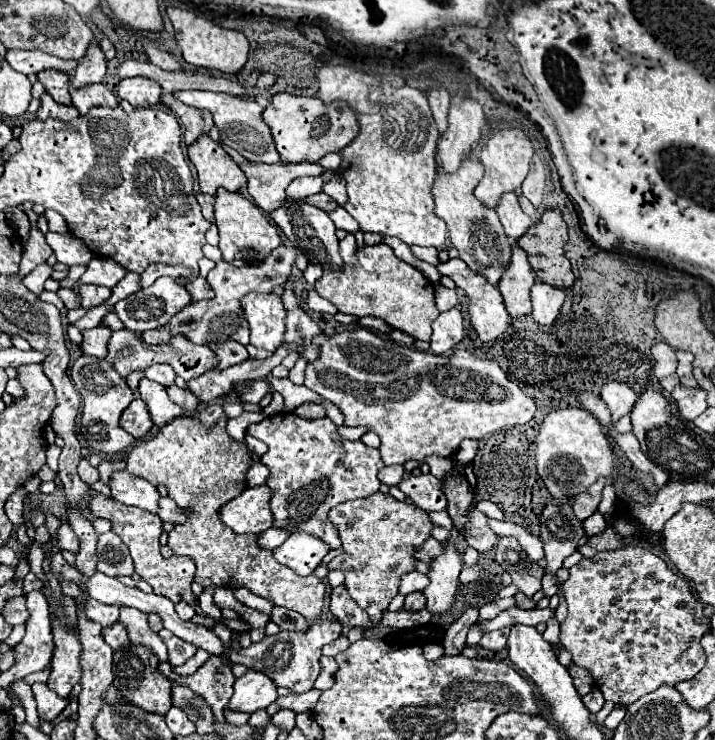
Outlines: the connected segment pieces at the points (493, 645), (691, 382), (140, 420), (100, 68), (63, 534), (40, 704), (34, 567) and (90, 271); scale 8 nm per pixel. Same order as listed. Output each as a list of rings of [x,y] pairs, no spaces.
[[[505,627],[501,630],[495,630],[495,632],[489,632],[489,634],[483,634],[479,646],[485,648],[485,650],[493,650],[493,652],[499,652],[507,646],[507,638],[510,633],[510,628]]]
[[[679,350],[679,352],[677,352],[677,360],[679,360],[677,376],[679,376],[681,384],[687,386],[687,388],[695,388],[697,382],[695,382],[695,378],[693,378],[693,354]]]
[[[139,398],[139,400],[133,400],[123,416],[121,416],[121,426],[135,438],[135,440],[141,440],[151,428],[153,428],[153,422],[151,422],[151,416],[149,416],[149,410],[145,406],[145,402]]]
[[[87,20],[89,28],[93,30],[95,34],[95,40],[93,44],[89,46],[87,54],[81,58],[73,78],[71,78],[71,84],[73,86],[91,86],[91,84],[99,84],[105,76],[105,70],[107,70],[107,60],[105,56],[101,54],[101,48],[99,48],[99,30],[91,24],[91,20]]]
[[[61,522],[59,526],[59,550],[71,550],[73,554],[77,554],[77,536],[73,534],[71,526],[67,522]]]
[[[33,684],[33,694],[35,694],[35,702],[37,702],[37,712],[41,720],[53,720],[67,704],[69,700],[53,694],[53,690],[47,688],[47,684]]]
[[[33,541],[31,544],[31,549],[28,555],[29,563],[31,571],[43,581],[44,586],[48,587],[49,583],[46,580],[46,576],[42,569],[42,563],[44,560],[44,552],[41,548],[40,544],[37,544],[37,542]]]
[[[95,256],[87,264],[87,272],[79,278],[77,284],[99,284],[112,289],[121,278],[125,278],[125,274],[127,268],[121,266],[119,262],[105,256]]]

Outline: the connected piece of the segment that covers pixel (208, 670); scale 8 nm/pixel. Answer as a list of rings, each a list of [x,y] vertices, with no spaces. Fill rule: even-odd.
[[[211,656],[195,674],[191,676],[179,676],[173,672],[173,668],[167,662],[159,662],[157,670],[169,678],[173,684],[183,684],[191,688],[195,694],[205,698],[205,702],[211,706],[215,722],[225,724],[225,704],[233,696],[233,682],[235,676],[231,674],[231,666],[225,664],[219,656]]]

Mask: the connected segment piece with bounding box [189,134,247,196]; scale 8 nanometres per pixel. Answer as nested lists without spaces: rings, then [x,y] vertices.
[[[207,134],[205,138],[201,138],[201,142],[189,146],[189,160],[197,168],[199,188],[203,194],[215,196],[217,188],[239,192],[239,188],[247,186],[245,172]]]

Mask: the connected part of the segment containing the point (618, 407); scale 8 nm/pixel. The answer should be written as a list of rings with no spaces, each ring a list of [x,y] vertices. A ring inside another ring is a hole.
[[[607,382],[601,388],[601,398],[609,406],[613,422],[617,422],[617,420],[621,420],[623,416],[627,416],[633,410],[633,406],[635,406],[635,402],[637,402],[639,396],[627,384]]]

